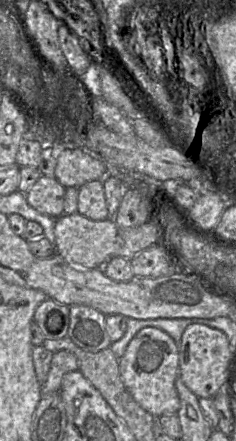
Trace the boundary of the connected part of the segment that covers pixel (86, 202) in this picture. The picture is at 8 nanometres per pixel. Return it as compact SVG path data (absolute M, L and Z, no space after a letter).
M90 181L78 188L77 213L93 221L108 219L103 181Z

